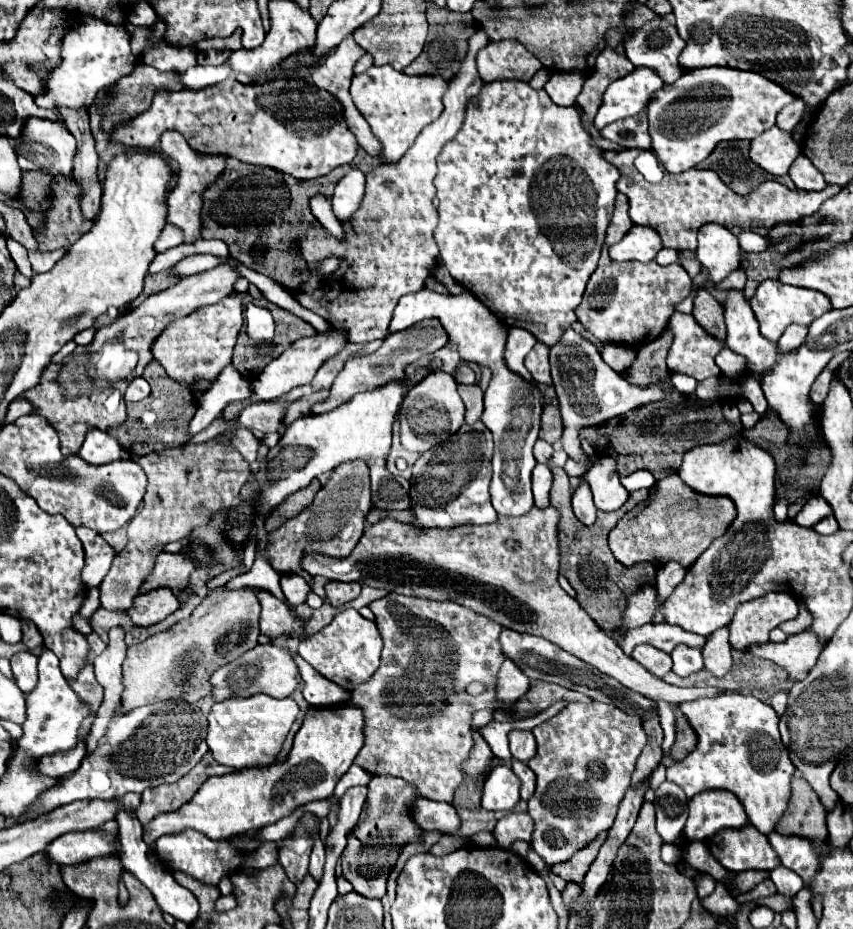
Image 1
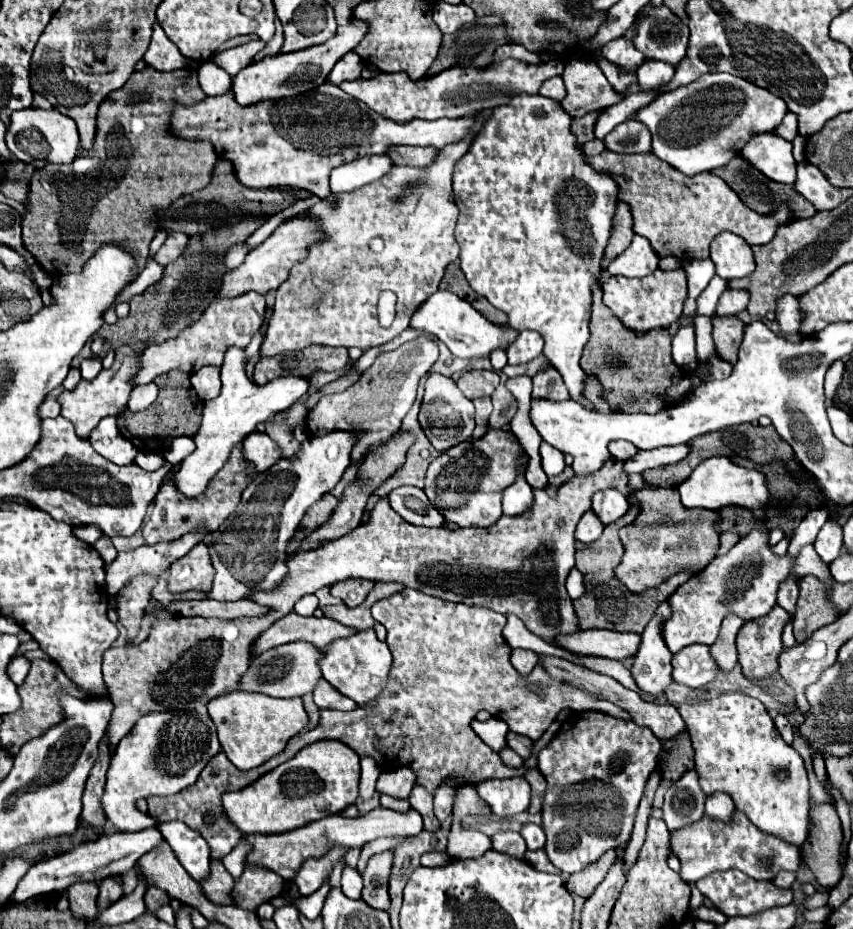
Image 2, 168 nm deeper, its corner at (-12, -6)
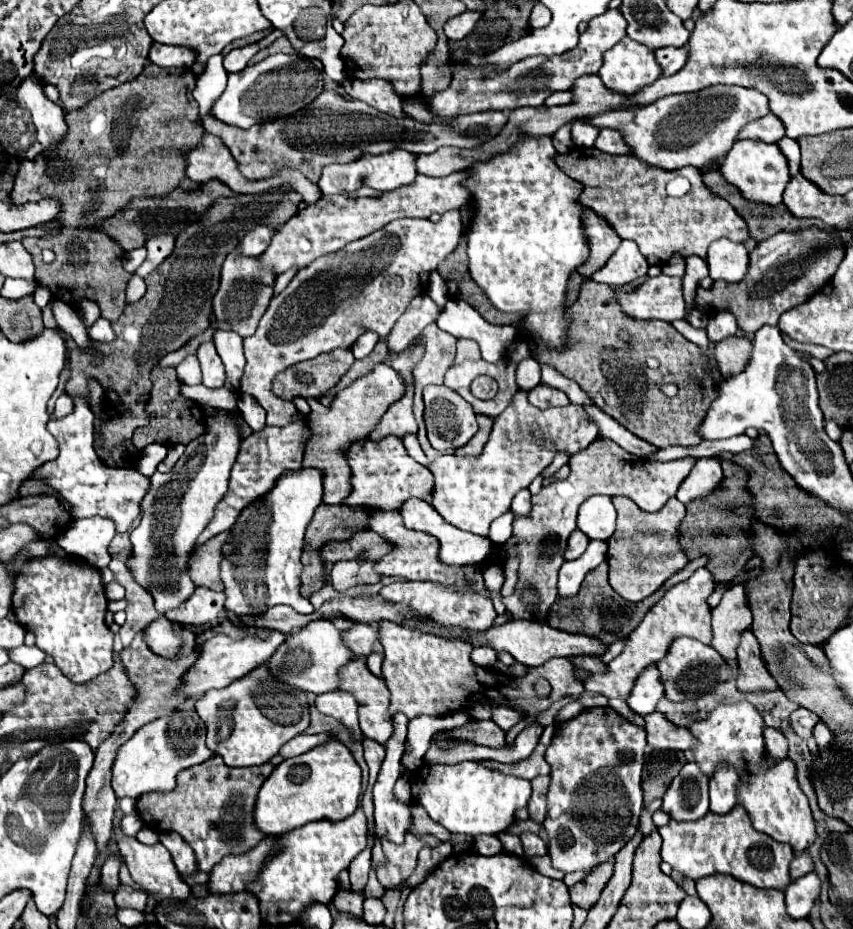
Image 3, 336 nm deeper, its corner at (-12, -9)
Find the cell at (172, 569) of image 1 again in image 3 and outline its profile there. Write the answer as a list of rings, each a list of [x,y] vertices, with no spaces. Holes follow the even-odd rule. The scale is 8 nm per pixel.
[[[223,532],[211,540],[207,540],[201,548],[197,548],[189,558],[189,576],[195,586],[207,586],[215,592],[223,592],[223,584],[219,578],[219,562],[221,562],[221,546],[227,542],[229,534]]]

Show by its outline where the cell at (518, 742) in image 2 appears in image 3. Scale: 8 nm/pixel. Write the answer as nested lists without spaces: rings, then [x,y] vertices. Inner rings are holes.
[[[473,720],[467,728],[455,730],[455,732],[451,730],[447,734],[459,740],[481,744],[481,746],[491,746],[491,748],[505,746],[505,732],[493,720]]]

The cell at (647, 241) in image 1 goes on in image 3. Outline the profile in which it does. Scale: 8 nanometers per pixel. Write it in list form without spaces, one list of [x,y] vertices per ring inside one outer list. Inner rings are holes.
[[[623,240],[615,254],[607,260],[607,264],[601,270],[597,270],[591,278],[609,286],[623,286],[647,276],[647,270],[649,264],[645,262],[643,254],[639,254],[637,244],[631,240]]]

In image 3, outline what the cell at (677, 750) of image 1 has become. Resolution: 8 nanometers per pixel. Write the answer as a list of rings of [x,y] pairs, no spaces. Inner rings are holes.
[[[653,750],[645,756],[643,766],[643,792],[645,806],[653,798],[661,798],[671,784],[671,780],[681,772],[687,764],[685,752],[681,750]]]

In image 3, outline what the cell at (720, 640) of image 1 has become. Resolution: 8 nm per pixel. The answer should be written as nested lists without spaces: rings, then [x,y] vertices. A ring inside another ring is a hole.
[[[733,584],[719,606],[713,608],[713,642],[711,646],[729,662],[735,660],[735,648],[739,644],[739,636],[745,628],[751,628],[751,610],[745,602],[745,586]]]

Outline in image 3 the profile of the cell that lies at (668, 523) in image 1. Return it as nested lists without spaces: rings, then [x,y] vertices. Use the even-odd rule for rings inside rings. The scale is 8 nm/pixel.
[[[615,496],[613,504],[617,508],[617,530],[607,540],[609,552],[609,584],[627,602],[641,602],[643,598],[657,592],[667,578],[677,574],[689,564],[685,550],[681,548],[681,520],[685,518],[685,506],[671,498],[667,506],[659,512],[645,512],[633,500]]]

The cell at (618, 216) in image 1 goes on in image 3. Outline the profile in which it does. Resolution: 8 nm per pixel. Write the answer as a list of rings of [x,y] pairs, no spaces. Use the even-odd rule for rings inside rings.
[[[589,208],[585,210],[583,222],[587,226],[587,238],[591,238],[591,258],[579,268],[579,272],[583,276],[591,276],[611,258],[615,248],[621,244],[621,238],[605,218]]]

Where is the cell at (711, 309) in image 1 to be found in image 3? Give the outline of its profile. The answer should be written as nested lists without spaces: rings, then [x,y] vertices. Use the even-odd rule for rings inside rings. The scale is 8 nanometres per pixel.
[[[729,336],[715,342],[713,352],[723,378],[729,378],[733,374],[739,374],[747,364],[747,358],[751,352],[751,340],[743,336]]]

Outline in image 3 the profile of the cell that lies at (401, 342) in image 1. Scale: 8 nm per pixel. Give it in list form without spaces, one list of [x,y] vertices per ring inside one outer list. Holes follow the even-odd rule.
[[[381,362],[377,364],[367,376],[357,378],[351,386],[343,388],[331,406],[319,404],[315,398],[309,398],[307,404],[311,408],[309,416],[305,418],[311,436],[305,446],[305,456],[303,456],[303,466],[317,466],[327,474],[323,480],[325,490],[323,490],[323,502],[327,504],[341,504],[347,494],[351,494],[351,466],[347,452],[351,450],[353,444],[363,444],[373,428],[379,424],[383,414],[389,410],[393,402],[405,396],[405,380],[403,376],[393,370],[389,364]]]

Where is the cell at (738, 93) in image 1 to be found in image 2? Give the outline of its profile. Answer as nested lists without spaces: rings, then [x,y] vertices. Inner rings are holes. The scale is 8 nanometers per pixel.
[[[707,73],[687,87],[679,87],[675,91],[659,95],[659,99],[653,99],[647,107],[639,109],[635,113],[635,119],[647,125],[647,129],[651,131],[651,153],[657,155],[661,161],[669,163],[671,167],[679,169],[683,175],[693,177],[701,171],[713,171],[729,163],[751,137],[773,131],[781,123],[785,113],[785,101],[775,97],[767,89],[761,89],[729,73]]]

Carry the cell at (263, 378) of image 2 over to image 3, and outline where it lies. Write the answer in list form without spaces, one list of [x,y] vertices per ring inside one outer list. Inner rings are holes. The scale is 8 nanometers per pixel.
[[[333,350],[319,354],[313,360],[295,364],[281,372],[273,382],[273,394],[283,400],[291,400],[295,396],[319,398],[341,380],[353,362],[355,358],[351,350]]]

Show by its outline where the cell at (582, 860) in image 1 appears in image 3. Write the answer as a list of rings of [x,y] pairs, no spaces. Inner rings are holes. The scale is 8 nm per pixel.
[[[603,862],[603,866],[595,866],[595,870],[591,870],[591,874],[587,874],[585,880],[569,888],[571,902],[583,910],[589,910],[599,900],[611,874],[613,874],[613,862]]]

